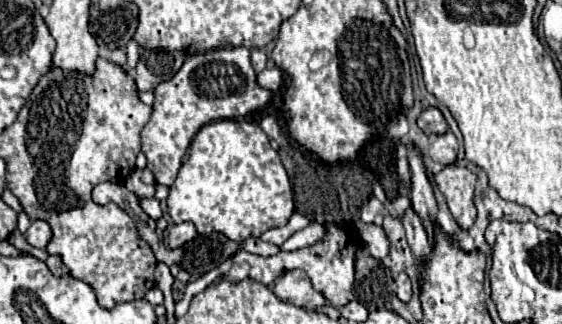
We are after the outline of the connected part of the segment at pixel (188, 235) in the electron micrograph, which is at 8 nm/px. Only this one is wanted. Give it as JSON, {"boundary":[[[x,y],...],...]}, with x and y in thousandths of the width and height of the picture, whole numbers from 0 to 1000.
{"boundary":[[[324,685],[324,691],[310,691],[302,704],[302,722],[299,722],[299,741],[302,741],[302,765],[320,765],[324,753],[338,747],[345,728],[349,728],[349,698],[338,691],[338,685]]]}

